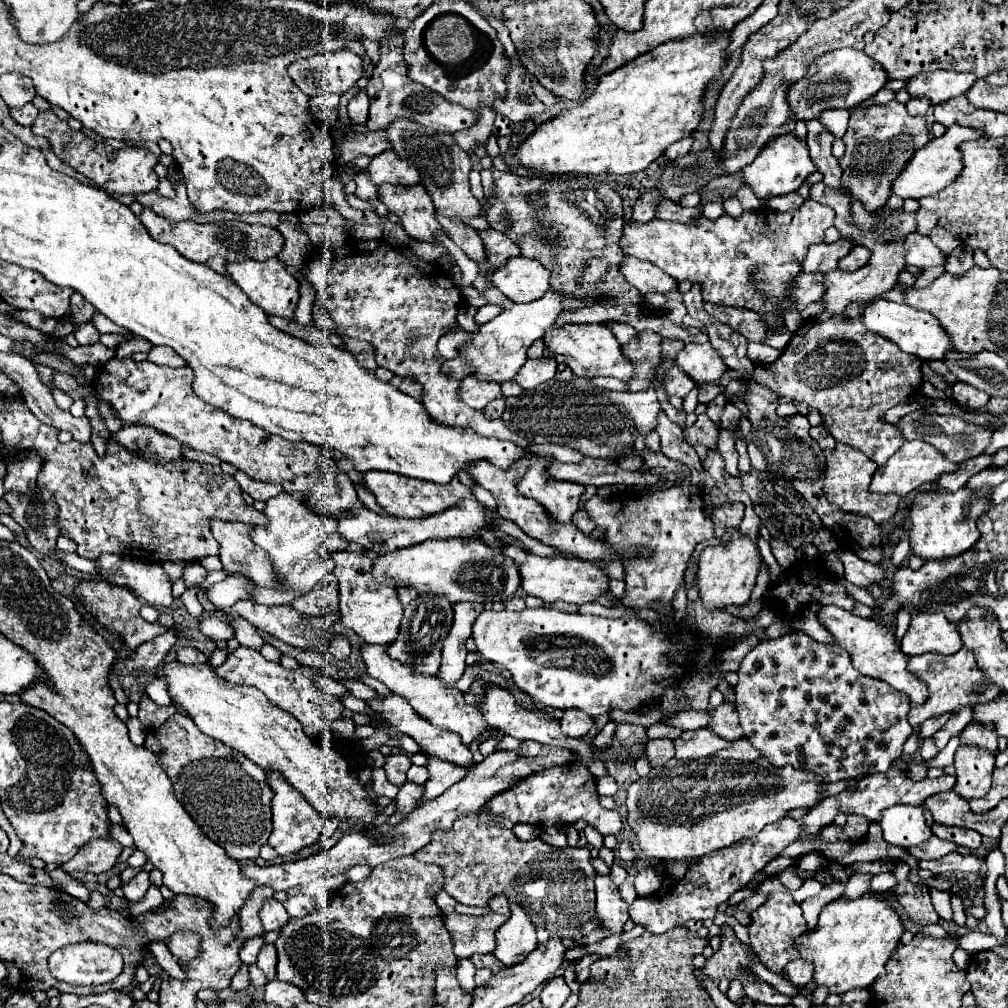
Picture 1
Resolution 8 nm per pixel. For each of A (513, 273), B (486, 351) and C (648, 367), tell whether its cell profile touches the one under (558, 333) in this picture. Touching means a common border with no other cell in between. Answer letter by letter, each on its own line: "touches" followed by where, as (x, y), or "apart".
A: apart
B: touches (547, 328)
C: touches (629, 360)

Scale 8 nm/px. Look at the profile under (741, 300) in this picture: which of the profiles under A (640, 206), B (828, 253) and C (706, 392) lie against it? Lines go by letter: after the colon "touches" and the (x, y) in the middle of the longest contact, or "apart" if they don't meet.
A: touches (642, 222)
B: touches (806, 254)
C: apart

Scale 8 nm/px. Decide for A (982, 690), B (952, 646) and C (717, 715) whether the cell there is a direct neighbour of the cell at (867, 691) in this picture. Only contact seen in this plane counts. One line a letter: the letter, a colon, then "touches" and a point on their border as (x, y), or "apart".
A: touches (908, 720)
B: apart
C: touches (739, 719)

